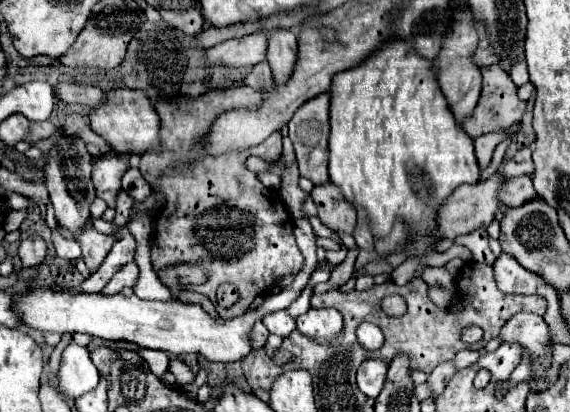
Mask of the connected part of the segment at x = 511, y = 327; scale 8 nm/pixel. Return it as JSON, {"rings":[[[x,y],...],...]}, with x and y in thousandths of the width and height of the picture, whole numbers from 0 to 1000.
{"rings":[[[904,762],[879,801],[879,811],[872,816],[872,825],[861,825],[858,835],[853,835],[851,850],[856,854],[856,840],[875,840],[875,830],[907,830],[918,840],[918,869],[907,888],[907,903],[896,908],[889,937],[904,937],[911,927],[935,927],[935,922],[946,922],[953,917],[956,898],[967,888],[967,806],[963,806],[963,791],[960,782],[953,777],[953,767],[946,762]]]}

